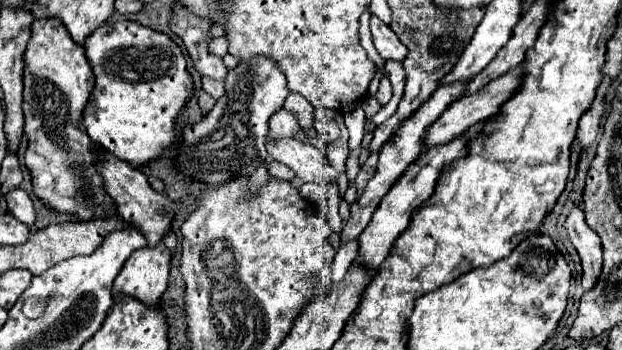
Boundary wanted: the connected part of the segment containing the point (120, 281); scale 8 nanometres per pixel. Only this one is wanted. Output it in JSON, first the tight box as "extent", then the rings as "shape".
{"extent":[113,243,171,305],"shape":[[[157,243],[155,247],[143,247],[131,253],[125,261],[121,273],[115,277],[113,295],[131,295],[145,305],[155,305],[169,279],[169,261],[171,251],[165,243]]]}

